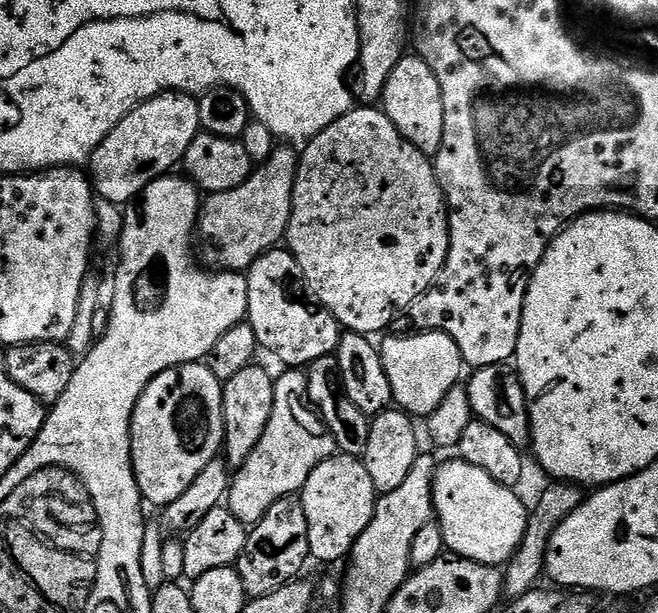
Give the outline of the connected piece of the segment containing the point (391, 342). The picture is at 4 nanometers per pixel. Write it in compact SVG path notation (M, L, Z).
M413 331L411 335L385 335L385 340L379 341L378 347L395 407L413 418L427 418L434 414L434 410L438 410L438 406L442 406L446 394L450 394L450 390L461 383L466 365L458 350L458 342L454 342L454 338L450 338L445 332Z

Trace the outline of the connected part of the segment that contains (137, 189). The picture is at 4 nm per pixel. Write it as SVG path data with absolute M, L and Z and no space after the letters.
M164 92L161 96L150 98L144 104L138 104L110 134L94 150L90 161L90 179L95 195L102 199L108 199L111 203L121 206L127 205L136 199L140 193L150 186L159 176L169 175L172 168L183 161L186 150L190 150L190 142L194 142L196 136L201 135L202 127L199 120L199 103L195 95L186 92Z

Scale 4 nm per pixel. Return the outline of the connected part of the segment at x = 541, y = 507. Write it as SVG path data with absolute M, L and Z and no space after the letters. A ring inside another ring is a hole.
M548 482L548 485L541 490L536 505L533 503L528 513L526 534L522 538L520 548L503 569L505 597L525 596L541 583L540 576L542 580L546 572L544 563L548 557L548 543L554 530L558 530L558 526L562 526L562 522L566 522L566 518L570 518L570 514L574 514L578 506L582 506L584 499L586 499L586 492L579 484Z

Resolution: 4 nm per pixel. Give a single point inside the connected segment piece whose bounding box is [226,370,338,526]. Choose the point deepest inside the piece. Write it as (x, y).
(296, 441)

